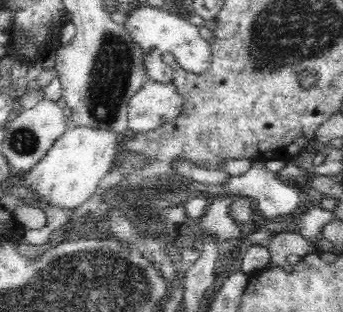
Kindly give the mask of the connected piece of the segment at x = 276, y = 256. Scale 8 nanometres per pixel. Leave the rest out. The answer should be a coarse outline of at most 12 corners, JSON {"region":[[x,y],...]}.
{"region":[[281,232],[268,241],[268,267],[287,265],[291,254],[315,251],[299,232]]}

